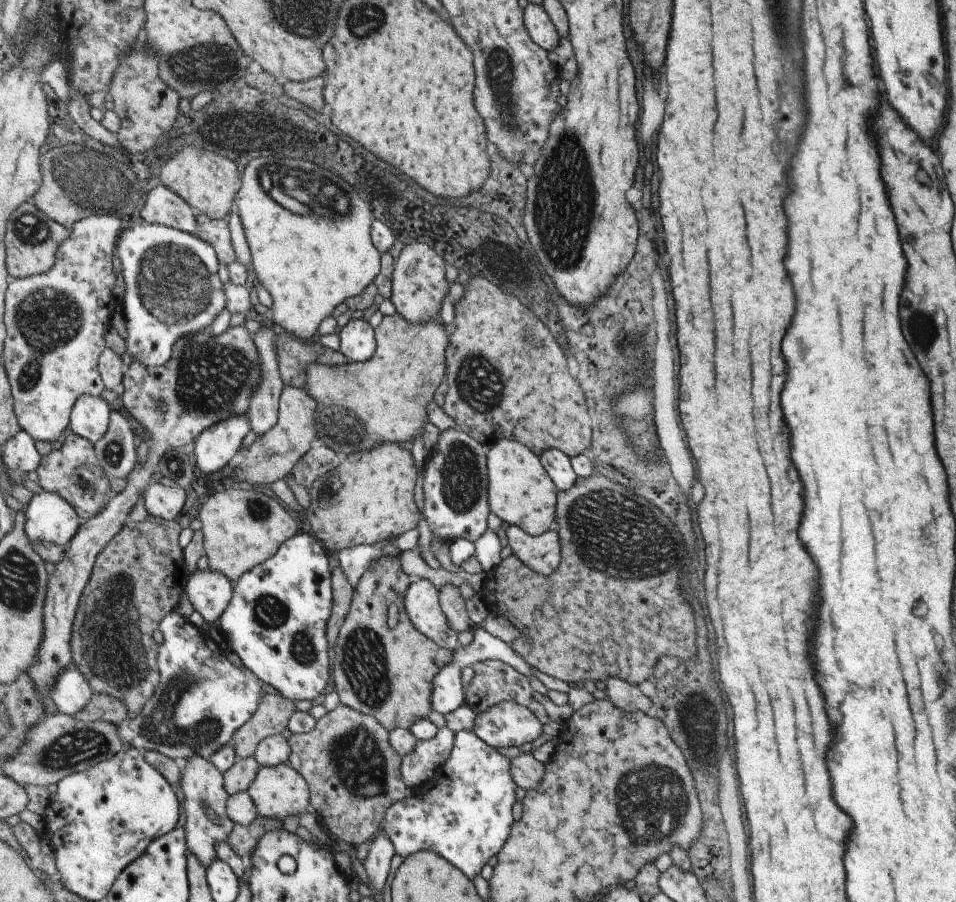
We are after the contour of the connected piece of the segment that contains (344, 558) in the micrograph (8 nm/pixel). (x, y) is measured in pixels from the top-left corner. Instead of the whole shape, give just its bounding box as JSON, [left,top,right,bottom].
[338,545,401,588]

